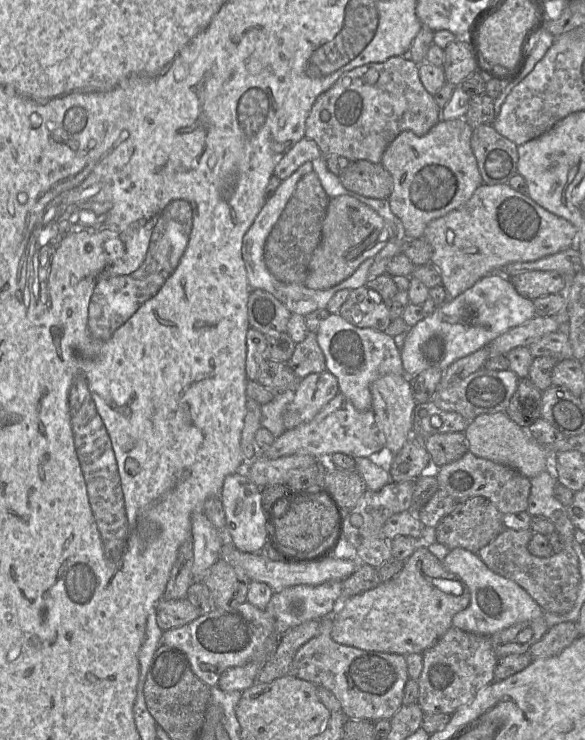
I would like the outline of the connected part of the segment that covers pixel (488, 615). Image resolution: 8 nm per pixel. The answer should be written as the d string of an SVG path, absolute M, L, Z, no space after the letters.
M455 548L449 551L442 565L447 571L459 576L470 592L469 606L454 615L452 627L490 637L514 624L543 617L544 610L522 587L494 573L477 554Z

